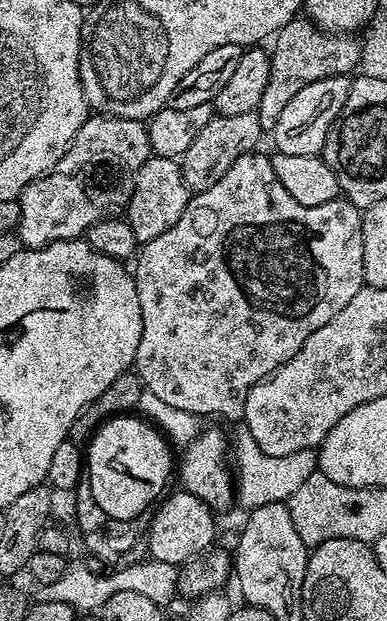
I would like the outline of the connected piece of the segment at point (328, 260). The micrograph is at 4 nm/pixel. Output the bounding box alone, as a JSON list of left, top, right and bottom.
[134,152,364,419]

